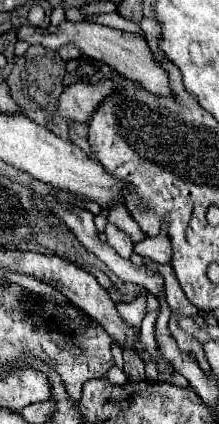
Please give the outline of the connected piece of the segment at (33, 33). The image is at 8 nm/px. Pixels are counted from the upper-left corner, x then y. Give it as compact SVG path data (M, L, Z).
M64 20L62 24L50 26L50 28L20 26L20 30L16 32L16 38L26 40L28 44L40 44L40 46L50 48L50 50L58 50L60 46L74 46L84 56L88 56L92 60L106 62L108 66L118 70L122 76L134 80L136 84L142 84L152 94L164 94L164 96L170 94L168 74L152 60L152 54L150 54L150 48L148 48L146 40L138 34L120 32L120 30L100 26L100 24L92 24L92 22L68 22L68 20Z

